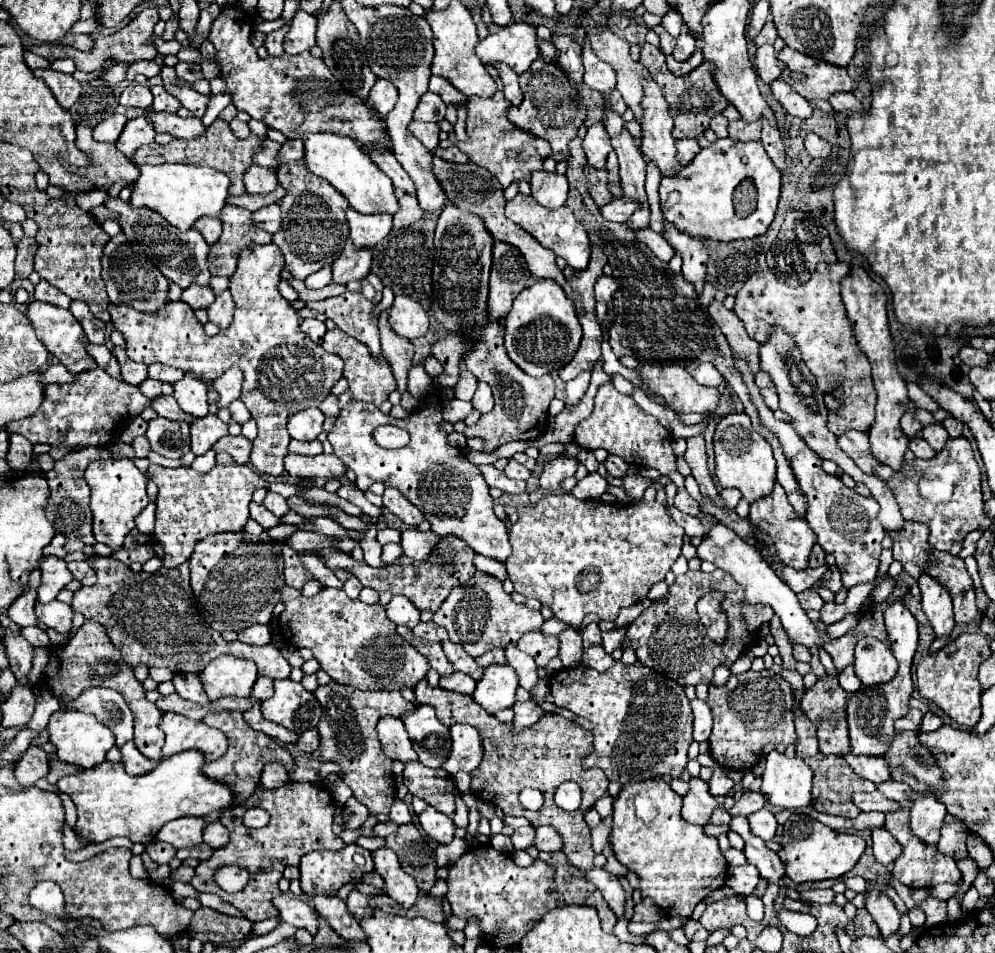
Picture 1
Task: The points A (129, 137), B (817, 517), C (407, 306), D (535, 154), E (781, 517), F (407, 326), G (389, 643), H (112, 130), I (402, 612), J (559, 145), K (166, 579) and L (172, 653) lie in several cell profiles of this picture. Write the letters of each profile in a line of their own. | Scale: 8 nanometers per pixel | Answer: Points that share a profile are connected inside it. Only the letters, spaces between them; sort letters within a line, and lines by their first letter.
A
B
C F
D
E
G
H
I
J
K L

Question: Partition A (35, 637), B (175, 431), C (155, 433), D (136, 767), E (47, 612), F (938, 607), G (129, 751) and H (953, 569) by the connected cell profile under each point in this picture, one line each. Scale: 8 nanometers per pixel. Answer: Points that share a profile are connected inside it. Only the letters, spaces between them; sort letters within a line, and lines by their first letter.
A
B C
D G
E
F
H

